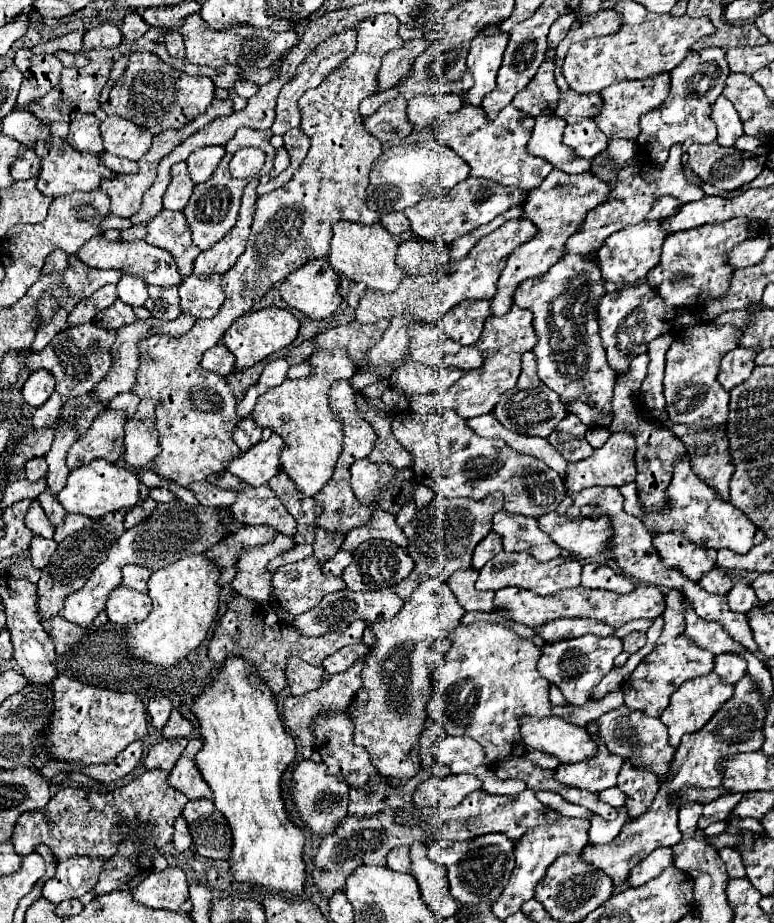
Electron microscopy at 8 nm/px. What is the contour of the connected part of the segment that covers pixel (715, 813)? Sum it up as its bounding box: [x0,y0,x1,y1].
[699,792,743,828]

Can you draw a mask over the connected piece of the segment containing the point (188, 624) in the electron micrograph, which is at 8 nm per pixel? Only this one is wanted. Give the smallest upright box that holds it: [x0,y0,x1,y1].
[125,554,219,668]

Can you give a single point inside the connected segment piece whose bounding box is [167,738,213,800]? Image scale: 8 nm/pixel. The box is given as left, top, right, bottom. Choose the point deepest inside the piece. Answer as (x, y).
(186, 777)

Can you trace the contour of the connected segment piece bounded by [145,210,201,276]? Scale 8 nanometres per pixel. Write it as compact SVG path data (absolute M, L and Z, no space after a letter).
M161 210L161 214L147 222L145 240L157 248L171 252L181 276L189 276L193 272L193 262L201 250L193 244L183 212Z

